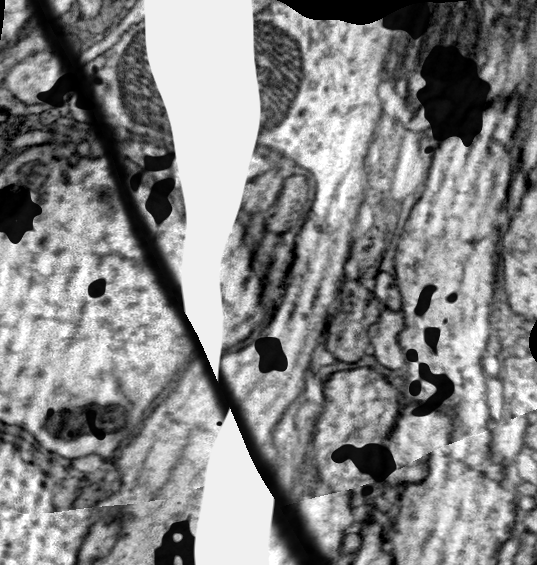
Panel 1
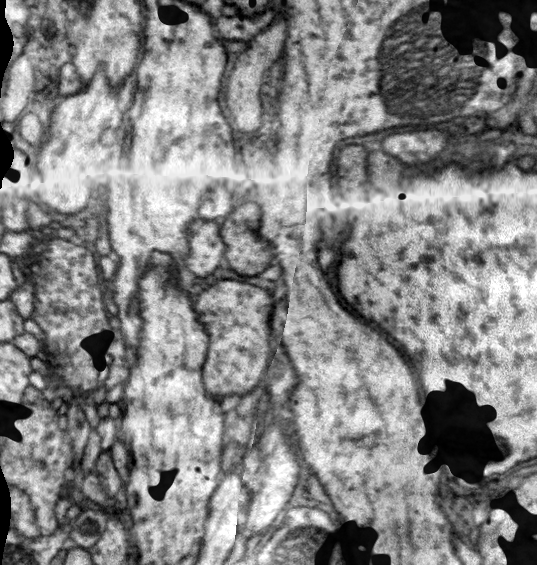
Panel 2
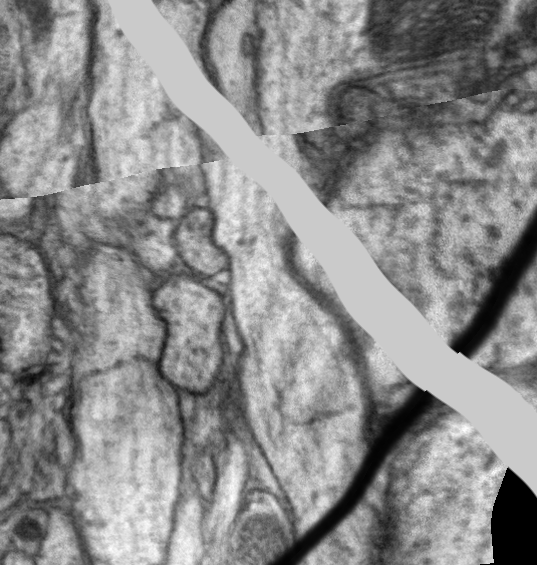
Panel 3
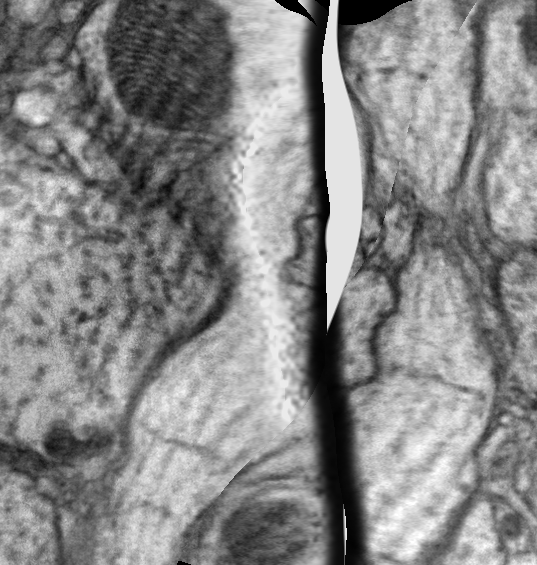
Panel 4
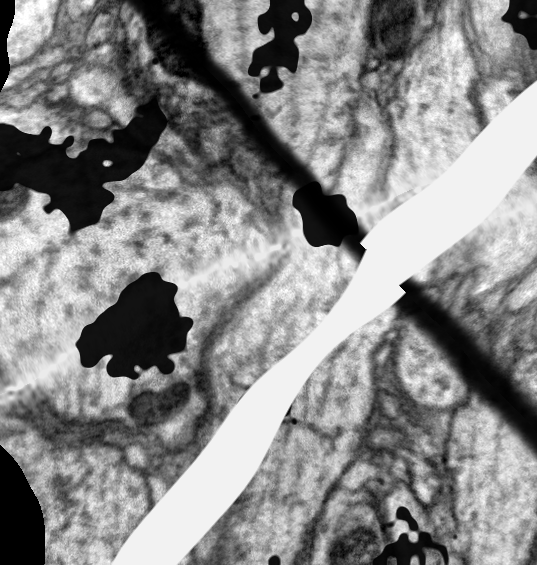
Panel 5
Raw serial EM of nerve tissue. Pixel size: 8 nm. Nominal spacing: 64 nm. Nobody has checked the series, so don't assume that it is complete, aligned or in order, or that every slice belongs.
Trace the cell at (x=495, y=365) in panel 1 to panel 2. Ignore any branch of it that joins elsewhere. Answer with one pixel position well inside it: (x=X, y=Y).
(x=106, y=265)

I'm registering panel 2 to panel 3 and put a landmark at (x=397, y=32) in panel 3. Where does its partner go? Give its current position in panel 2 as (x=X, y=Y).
(x=399, y=99)

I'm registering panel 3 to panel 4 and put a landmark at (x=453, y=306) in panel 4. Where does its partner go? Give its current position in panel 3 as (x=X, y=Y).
(x=97, y=292)

